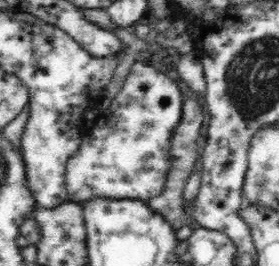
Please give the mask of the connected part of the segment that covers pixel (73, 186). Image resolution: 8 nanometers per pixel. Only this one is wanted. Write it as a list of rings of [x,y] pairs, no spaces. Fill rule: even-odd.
[[[144,60],[135,61],[130,69],[128,76],[125,78],[121,90],[115,98],[110,103],[110,106],[107,109],[107,112],[102,116],[102,118],[97,123],[95,128],[91,129],[91,135],[89,139],[83,139],[80,148],[77,150],[77,153],[74,153],[69,157],[66,165],[66,188],[68,191],[69,201],[81,203],[84,205],[85,202],[91,201],[95,197],[99,198],[109,198],[109,199],[139,199],[139,200],[148,200],[156,195],[159,195],[164,188],[167,172],[169,171],[169,162],[172,161],[170,157],[170,139],[173,134],[173,131],[177,129],[177,125],[181,123],[182,116],[182,105],[183,105],[183,96],[179,90],[179,85],[175,80],[172,80],[166,74],[158,72],[153,66],[145,63]]]

